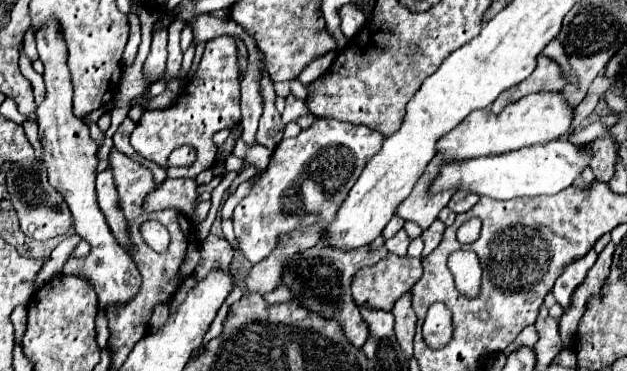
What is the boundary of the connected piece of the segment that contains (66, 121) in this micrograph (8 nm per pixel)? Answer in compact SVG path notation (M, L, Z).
M56 19L46 21L36 31L36 47L40 53L40 61L44 63L44 83L46 83L46 99L38 105L38 125L40 125L40 141L44 147L44 165L48 169L48 181L54 189L62 193L66 199L72 219L74 219L74 231L80 235L86 243L90 243L90 253L86 257L74 259L70 257L64 265L64 275L78 275L86 279L100 301L100 307L108 311L112 303L124 303L136 295L140 289L140 273L136 271L136 265L132 263L128 251L116 241L112 235L106 217L102 215L98 201L96 201L96 141L90 139L88 127L82 119L78 119L72 113L72 83L70 83L70 71L66 65L68 49L66 41L60 33L60 23Z

